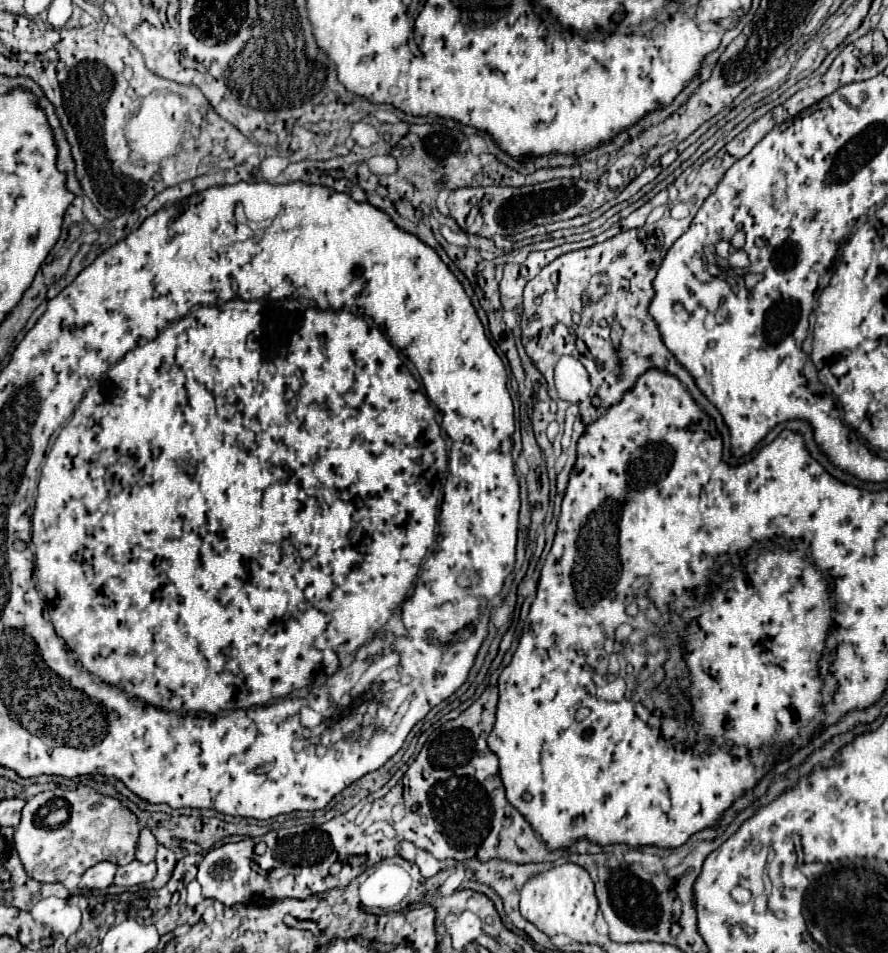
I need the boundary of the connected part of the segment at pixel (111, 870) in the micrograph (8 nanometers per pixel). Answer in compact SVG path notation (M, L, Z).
M99 862L95 866L91 866L79 882L81 890L103 890L107 886L113 884L113 876L115 876L117 866L113 862Z

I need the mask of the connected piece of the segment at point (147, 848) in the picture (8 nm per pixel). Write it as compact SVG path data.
M141 828L139 832L139 840L137 840L137 860L139 862L151 862L155 860L155 852L157 852L157 838L153 838L153 832L149 828Z

